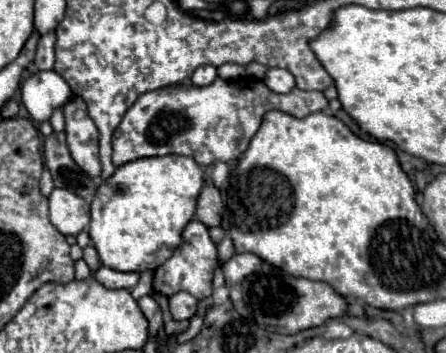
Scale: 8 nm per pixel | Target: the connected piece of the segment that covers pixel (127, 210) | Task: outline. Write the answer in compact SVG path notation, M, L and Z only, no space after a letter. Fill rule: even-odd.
M164 155L130 161L104 181L92 201L90 239L102 265L118 271L154 271L172 257L180 235L194 217L204 171L192 157Z

